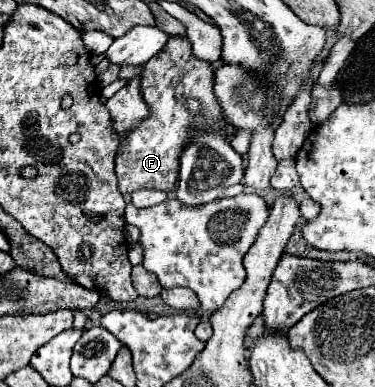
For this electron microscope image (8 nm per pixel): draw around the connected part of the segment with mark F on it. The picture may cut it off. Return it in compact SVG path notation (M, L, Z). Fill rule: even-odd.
M168 36L164 50L156 54L156 58L150 58L150 62L146 62L140 82L142 82L142 96L150 106L152 114L128 136L126 144L116 154L118 188L124 196L140 188L154 188L154 190L166 190L166 192L174 188L174 182L178 178L182 148L186 146L188 138L194 134L192 124L218 126L222 134L228 138L236 134L236 130L232 130L224 122L222 108L214 98L212 72L214 72L214 66L210 62L194 58L186 36ZM188 96L202 102L204 106L202 116L194 116L184 108L182 98L188 98Z

